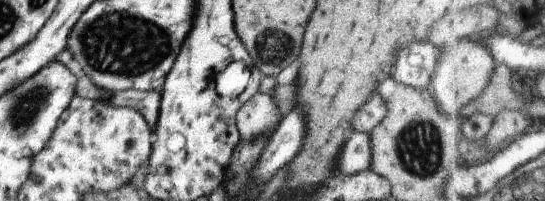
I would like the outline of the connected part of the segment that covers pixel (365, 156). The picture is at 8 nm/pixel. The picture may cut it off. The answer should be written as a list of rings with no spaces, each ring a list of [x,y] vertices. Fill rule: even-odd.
[[[354,133],[346,141],[346,159],[344,149],[338,161],[338,169],[344,173],[358,174],[371,168],[372,151],[370,151],[370,135],[368,133]]]

